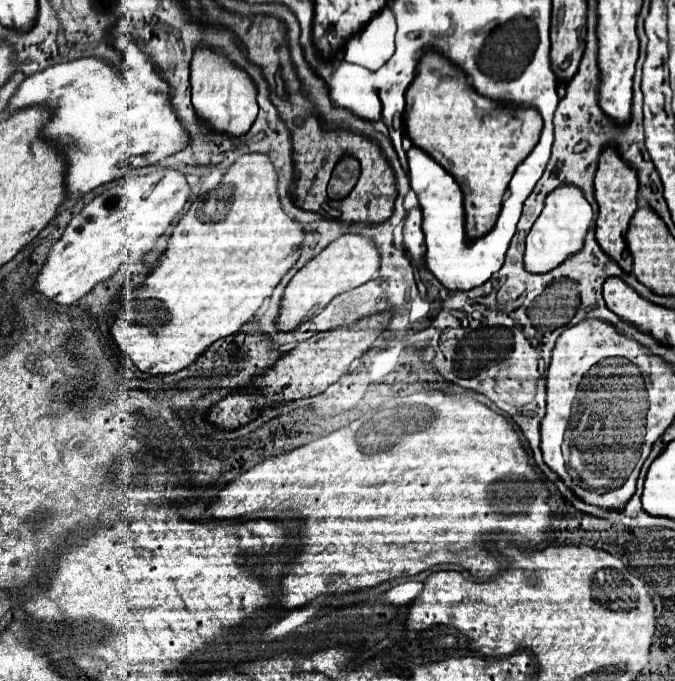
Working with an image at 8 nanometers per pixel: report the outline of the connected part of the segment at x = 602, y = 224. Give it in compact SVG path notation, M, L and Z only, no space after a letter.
M605 147L601 157L599 157L599 169L595 175L595 199L599 203L599 215L595 221L595 237L597 243L601 245L601 249L619 263L619 267L623 267L623 271L631 271L633 265L633 257L627 249L625 243L625 233L627 233L627 225L629 219L633 217L635 209L637 209L637 189L639 189L639 181L637 181L637 171L623 161L623 157L619 155L619 151L615 147Z

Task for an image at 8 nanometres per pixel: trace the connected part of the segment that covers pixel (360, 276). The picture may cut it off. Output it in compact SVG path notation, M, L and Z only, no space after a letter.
M345 233L337 237L317 257L313 257L305 267L301 267L289 281L285 295L283 295L283 305L277 317L279 329L281 331L295 329L301 321L315 317L315 313L319 313L335 295L345 293L347 289L359 287L365 281L373 279L375 273L379 271L379 261L381 261L379 257L381 255L377 251L377 245L367 235Z

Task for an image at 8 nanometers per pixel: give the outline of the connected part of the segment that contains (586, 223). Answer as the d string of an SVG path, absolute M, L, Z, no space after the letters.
M571 183L559 185L557 189L553 189L547 195L545 207L527 235L525 269L531 273L545 273L551 267L557 267L571 253L575 253L583 247L585 233L591 225L593 225L593 211L591 211L589 201L583 197L583 191Z

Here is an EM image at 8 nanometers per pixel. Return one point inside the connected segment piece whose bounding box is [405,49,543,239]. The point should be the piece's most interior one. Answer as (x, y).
(479, 141)

